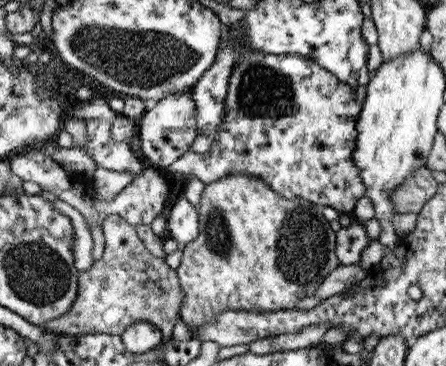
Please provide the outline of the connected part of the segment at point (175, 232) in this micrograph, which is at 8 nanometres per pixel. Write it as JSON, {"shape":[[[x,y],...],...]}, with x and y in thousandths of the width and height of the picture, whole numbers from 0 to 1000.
{"shape":[[[417,538],[397,546],[381,574],[372,612],[377,645],[406,672],[417,672],[444,645],[448,628],[439,563],[424,555]]]}

